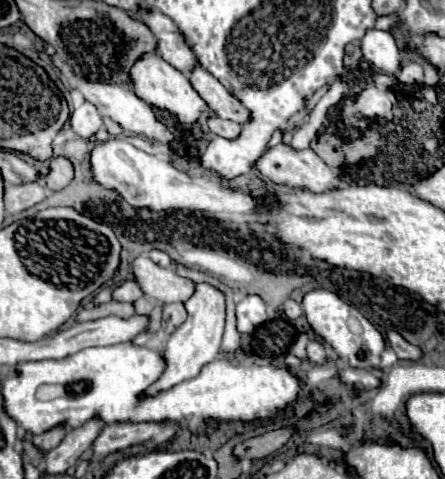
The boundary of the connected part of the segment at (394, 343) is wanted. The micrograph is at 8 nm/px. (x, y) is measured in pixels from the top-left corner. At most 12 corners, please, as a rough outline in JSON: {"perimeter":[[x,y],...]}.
{"perimeter":[[388,329],[386,339],[398,359],[420,359],[422,351]]}

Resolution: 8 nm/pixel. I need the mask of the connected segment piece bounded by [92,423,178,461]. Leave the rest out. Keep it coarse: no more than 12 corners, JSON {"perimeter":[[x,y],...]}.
{"perimeter":[[112,423],[92,445],[92,461],[144,441],[166,441],[170,423]]}

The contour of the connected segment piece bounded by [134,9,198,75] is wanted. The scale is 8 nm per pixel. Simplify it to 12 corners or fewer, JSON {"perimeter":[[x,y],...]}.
{"perimeter":[[140,9],[158,37],[158,53],[182,73],[198,65],[198,57],[174,21],[162,11]]}

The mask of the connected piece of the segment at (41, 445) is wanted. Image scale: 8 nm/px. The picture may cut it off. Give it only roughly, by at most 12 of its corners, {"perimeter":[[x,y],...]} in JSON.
{"perimeter":[[56,427],[32,437],[38,451],[46,453],[58,447],[66,429]]}

